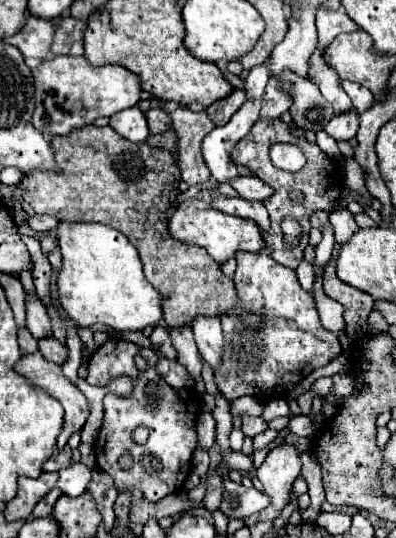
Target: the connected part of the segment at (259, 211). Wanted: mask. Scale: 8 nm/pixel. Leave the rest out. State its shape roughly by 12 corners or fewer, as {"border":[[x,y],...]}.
{"border":[[217,197],[213,205],[229,215],[253,219],[261,231],[271,229],[269,213],[259,201]]}

